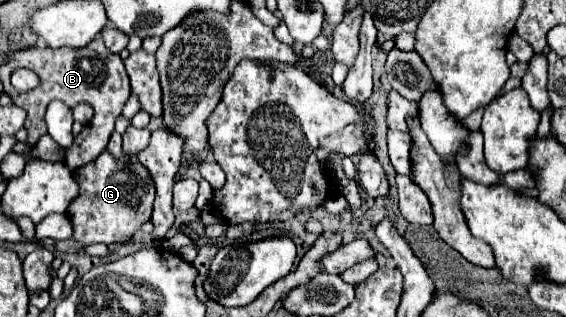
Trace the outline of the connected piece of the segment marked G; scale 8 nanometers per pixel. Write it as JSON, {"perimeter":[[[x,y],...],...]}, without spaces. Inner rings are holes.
{"perimeter":[[[105,150],[97,160],[77,168],[73,178],[79,184],[79,196],[71,202],[67,216],[73,224],[73,240],[77,240],[81,248],[97,242],[107,246],[129,242],[133,234],[139,232],[141,226],[151,218],[155,186],[139,160],[131,160],[131,166],[125,166]]]}

